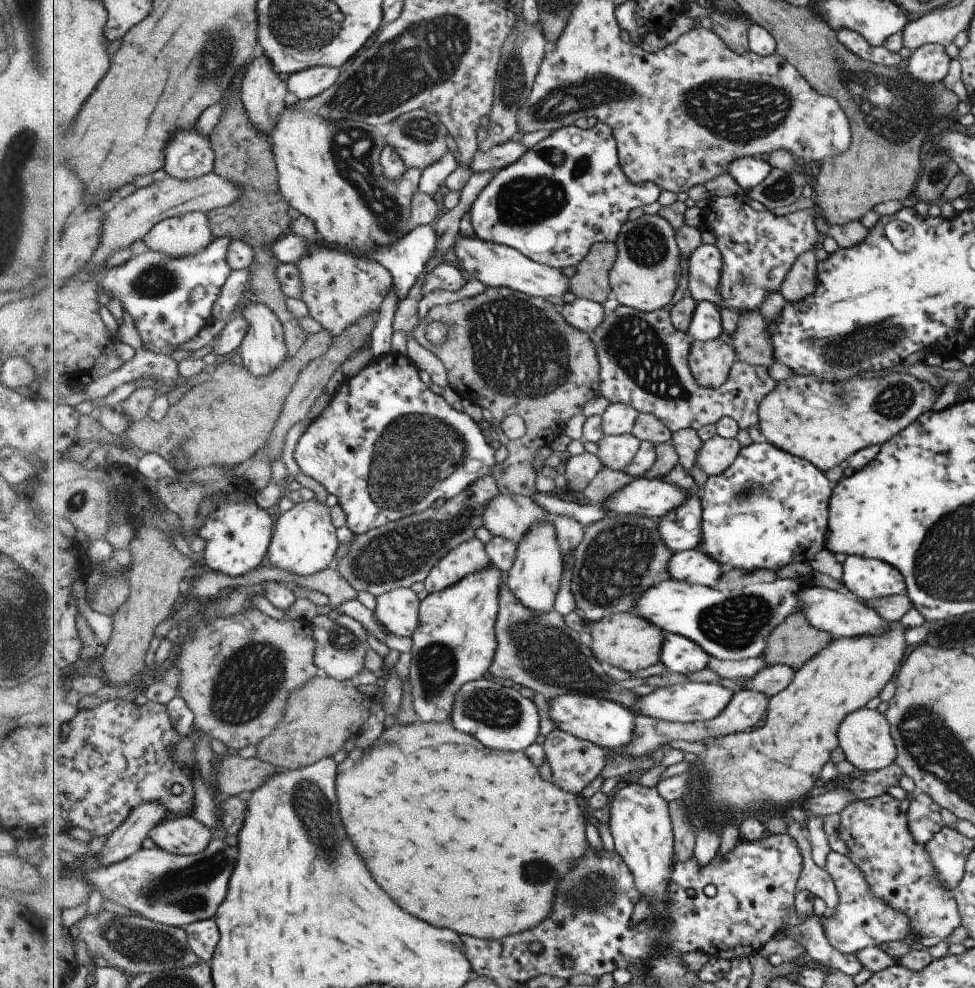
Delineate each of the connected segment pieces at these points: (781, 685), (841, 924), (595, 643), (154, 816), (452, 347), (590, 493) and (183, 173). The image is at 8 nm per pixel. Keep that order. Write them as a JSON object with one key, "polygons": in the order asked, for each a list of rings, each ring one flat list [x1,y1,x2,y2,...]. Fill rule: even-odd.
{"polygons":[[[771,665,759,670,759,674,751,682,747,682,745,688,741,688,739,684,735,684,735,682,731,682,727,678,721,678,719,683,723,683,723,686,731,688,735,693,741,692,741,690,753,690,753,692,767,694,767,698,773,698,789,688,795,674,797,674,797,669,791,668,791,666]],[[830,850,825,856,823,869,829,874,838,896,837,906,827,912,825,920,821,920,823,934,835,950,848,955,865,946,879,946,889,940,912,941,909,918,901,912,895,912,881,898,871,894,865,875,850,858]],[[615,613,610,617,602,618,598,623,590,624,591,636,588,638,591,643,590,647,601,662,615,666,629,674,645,670,660,662,666,632,658,626,653,626,649,620,641,618,639,614]],[[145,802,141,806,134,808,127,820,108,838,102,849,94,855,98,855,99,865,109,866,117,862,124,861,126,858,133,856,135,852,139,852,143,848,143,842,149,837,149,832,169,814,166,810,167,806,159,804,159,802]],[[489,287,487,292,479,296,450,305,433,306,425,314,422,324,417,324,415,330,406,333,408,339,414,339,440,359,447,370,448,385,461,398,491,412,491,427,496,434,495,444,503,446,507,451,507,457,501,463,495,464,491,476,498,482,499,490,505,494,526,497,537,494,535,480,540,470,533,465,533,458,541,448,551,446,555,435,563,433,565,424,573,416,583,414,583,406,589,400,601,395,602,364,598,358,598,347,594,346,594,339,567,322,556,309,555,304,543,297,527,296,507,287],[433,322,443,322,449,326,449,340,445,344,435,346,427,338,426,328],[511,414,523,416,522,420,527,422,527,434,521,440,511,440,501,430,501,422]],[[604,466,595,480,582,491,582,494,590,503,601,503,605,498,613,496,613,492,625,488,625,485,635,479,633,476,627,476,623,471,615,471]],[[197,126,179,130,171,146,167,146,164,170,171,178,195,180,215,170,216,156,210,138,205,138]]]}

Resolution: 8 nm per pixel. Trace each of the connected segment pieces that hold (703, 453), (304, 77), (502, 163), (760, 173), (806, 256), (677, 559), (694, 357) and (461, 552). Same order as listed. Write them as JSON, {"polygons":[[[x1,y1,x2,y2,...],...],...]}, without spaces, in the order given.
{"polygons":[[[717,434,704,443,696,456,697,466,709,477,723,474,737,460,741,449,737,438,723,438]],[[316,66,290,75,287,86,293,98,304,101,329,90,341,73,339,67]],[[507,141,502,145,495,145,487,149,481,148,471,160,471,174,499,172,523,158,529,149,519,141]],[[751,156,737,158,737,160,731,162,730,170,727,170,727,173,739,182,741,188,750,190,759,186,765,178,768,178,773,168,767,160]],[[807,250,798,257,783,282,781,293,786,302,803,302,807,296,811,296,818,281,815,280,817,262,813,250]],[[687,550,674,553,670,560,671,579,715,586,721,582,723,572,728,568,721,566,702,550]],[[719,338,701,342,692,340,690,367,701,386,717,388,727,382,737,360,736,348]],[[476,537,451,550,424,580,428,593,439,592,457,584,469,574,487,570,492,564,486,544]]]}

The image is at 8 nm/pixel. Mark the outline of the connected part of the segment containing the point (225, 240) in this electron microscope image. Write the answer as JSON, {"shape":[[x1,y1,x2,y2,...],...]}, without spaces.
{"shape":[[227,236,215,238,207,250,189,258,171,258,148,248,125,264,107,270,101,278,103,290,121,301,122,308,134,320,147,351,173,354,185,342,193,340,205,326,212,324,213,306,233,271,229,250,237,240]]}

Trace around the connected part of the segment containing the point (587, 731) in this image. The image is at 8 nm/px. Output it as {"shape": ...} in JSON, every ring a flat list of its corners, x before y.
{"shape":[[561,694,549,700,551,718,557,729,578,735,606,748,625,748,635,740,637,717,621,702,596,698,587,694]]}

